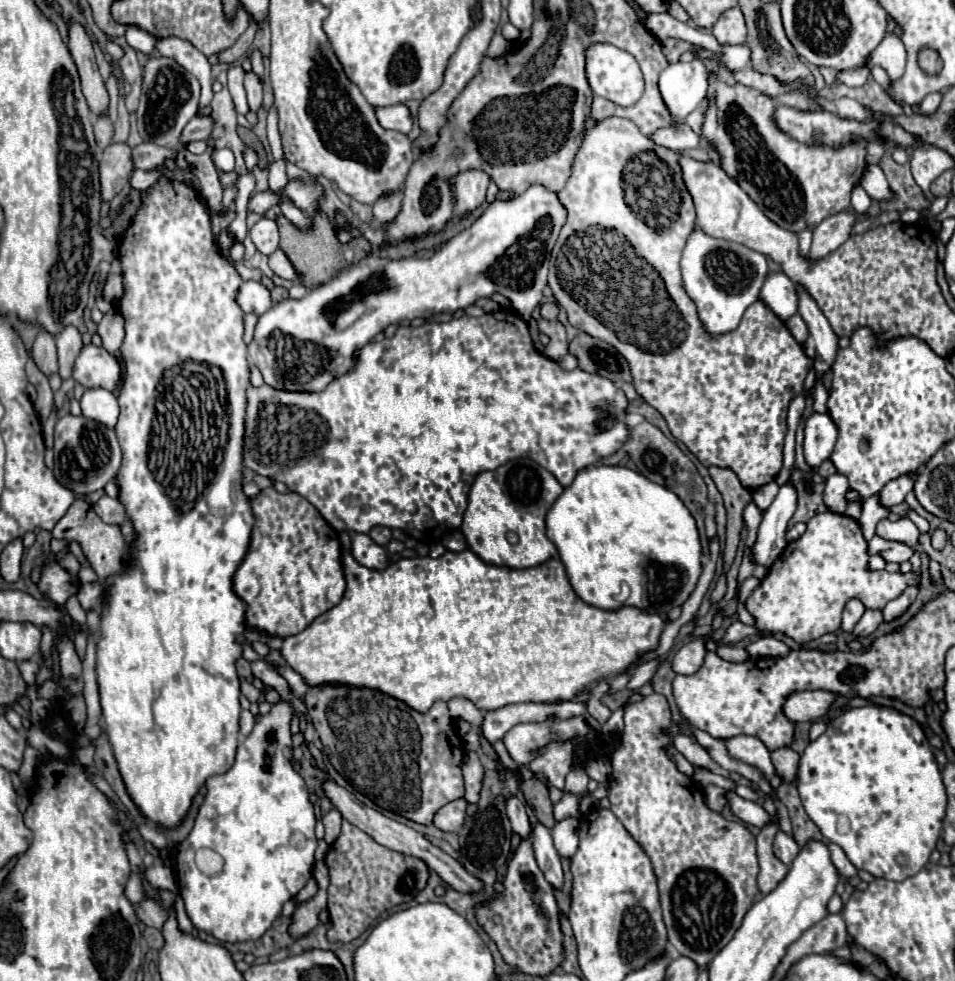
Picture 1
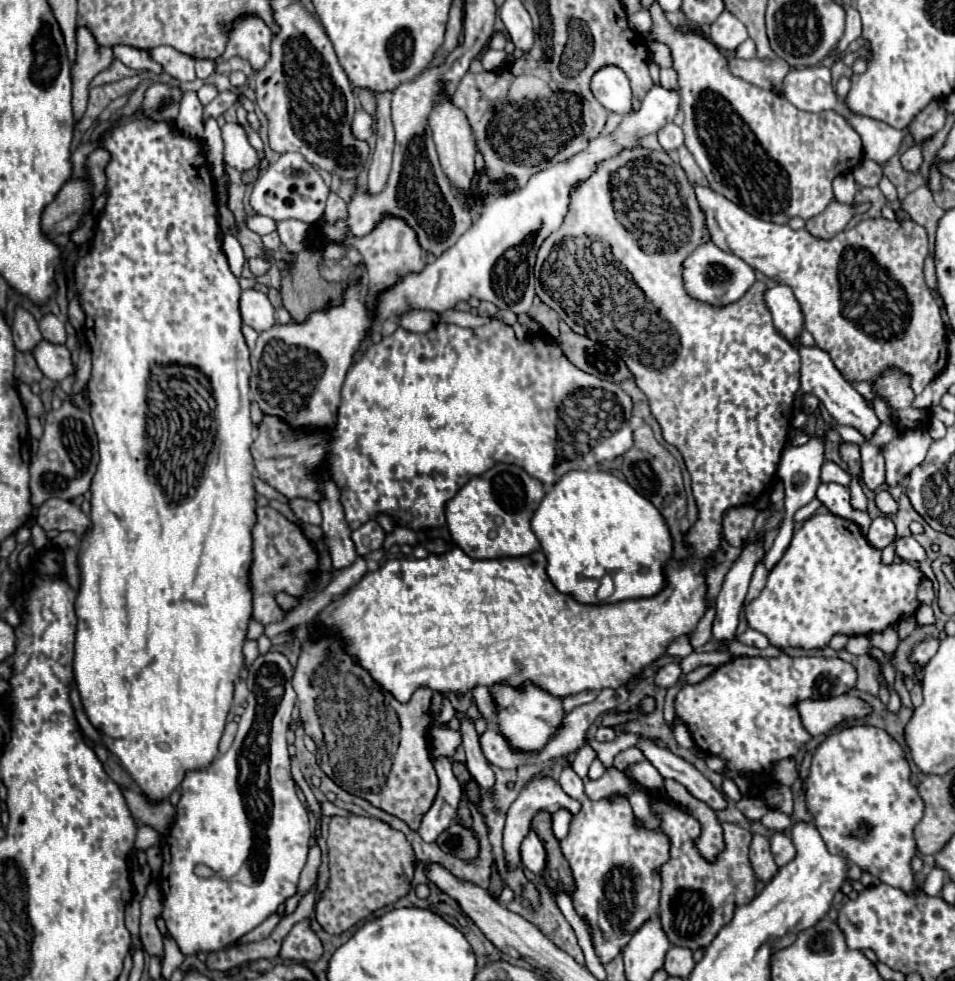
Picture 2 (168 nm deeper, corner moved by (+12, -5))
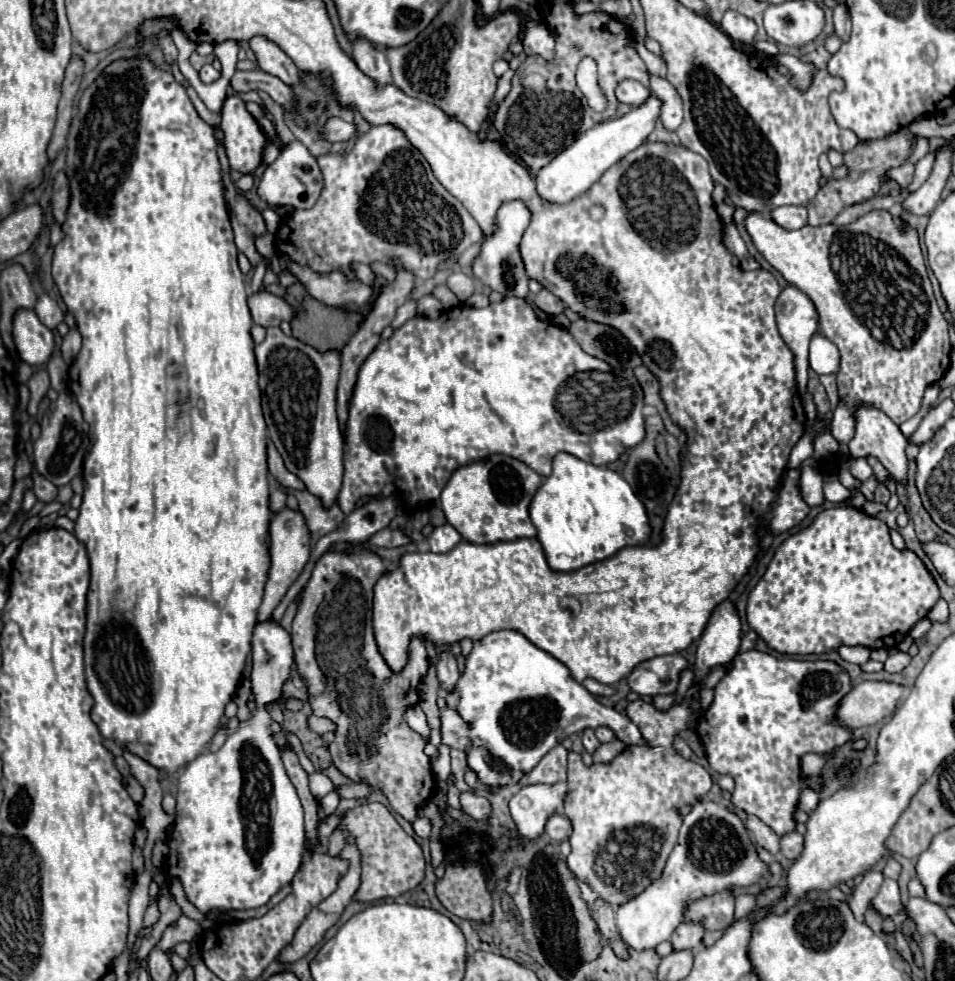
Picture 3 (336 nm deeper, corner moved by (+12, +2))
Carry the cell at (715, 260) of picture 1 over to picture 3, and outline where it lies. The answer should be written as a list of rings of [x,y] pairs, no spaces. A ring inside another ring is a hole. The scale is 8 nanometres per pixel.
[[[730,224],[730,226],[724,228],[722,242],[724,242],[724,246],[728,248],[728,252],[730,252],[734,258],[738,258],[738,264],[740,264],[742,270],[756,270],[756,268],[760,268],[754,260],[750,260],[746,242],[742,240],[742,236],[740,236],[740,232],[738,232],[738,228],[736,228],[734,224]]]

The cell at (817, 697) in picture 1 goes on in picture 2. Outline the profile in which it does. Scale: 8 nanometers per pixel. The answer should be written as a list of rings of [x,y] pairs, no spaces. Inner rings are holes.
[[[840,695],[826,701],[802,701],[798,703],[798,711],[810,735],[824,735],[848,719],[868,717],[872,707],[860,697]]]

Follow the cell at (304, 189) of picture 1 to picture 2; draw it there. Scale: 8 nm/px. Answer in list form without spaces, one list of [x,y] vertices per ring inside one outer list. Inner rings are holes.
[[[284,153],[276,163],[272,163],[254,183],[250,203],[256,213],[268,215],[274,221],[298,219],[308,225],[314,225],[324,213],[330,187],[322,181],[318,171],[298,153]]]

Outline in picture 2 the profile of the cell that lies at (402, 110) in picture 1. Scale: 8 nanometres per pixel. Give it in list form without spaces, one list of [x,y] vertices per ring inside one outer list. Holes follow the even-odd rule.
[[[358,111],[352,119],[352,135],[356,139],[368,139],[374,133],[372,123],[374,123],[374,119],[366,111]]]

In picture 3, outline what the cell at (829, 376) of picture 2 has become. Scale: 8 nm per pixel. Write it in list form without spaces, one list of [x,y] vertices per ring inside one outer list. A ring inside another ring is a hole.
[[[858,404],[858,408],[854,410],[854,418],[856,418],[856,436],[848,444],[852,458],[872,456],[884,464],[884,468],[896,478],[896,482],[904,482],[906,470],[908,470],[908,458],[906,458],[904,448],[908,446],[908,440],[904,438],[898,424],[894,424],[882,410],[870,404]]]

